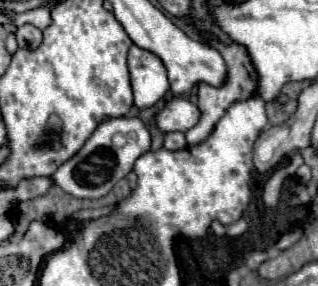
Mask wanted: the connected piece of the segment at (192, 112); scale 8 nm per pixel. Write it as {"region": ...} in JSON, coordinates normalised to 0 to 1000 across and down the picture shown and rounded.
{"region":[[[547,343],[522,357],[522,371],[491,399],[484,434],[491,448],[522,469],[522,462],[585,462],[597,455],[629,413],[629,385],[585,343]]]}

